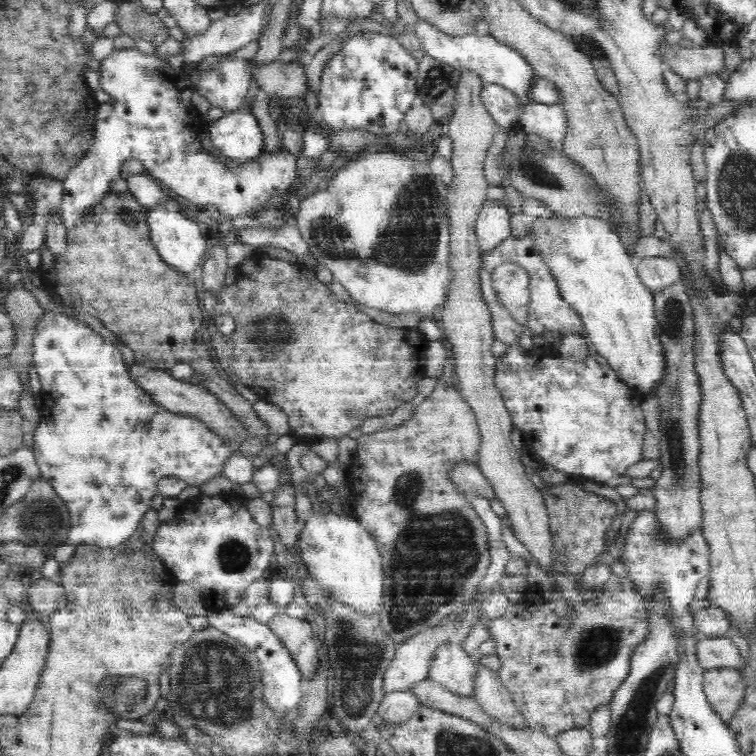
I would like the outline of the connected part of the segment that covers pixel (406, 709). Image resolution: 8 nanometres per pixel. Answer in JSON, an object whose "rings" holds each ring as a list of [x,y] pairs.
{"rings":[[[392,690],[392,692],[385,692],[382,696],[377,713],[381,716],[382,722],[400,723],[404,719],[410,718],[414,714],[416,706],[420,705],[410,692]]]}

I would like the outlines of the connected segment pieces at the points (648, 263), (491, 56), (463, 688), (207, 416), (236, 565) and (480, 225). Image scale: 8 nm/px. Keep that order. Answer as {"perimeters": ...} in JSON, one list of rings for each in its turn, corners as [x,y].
{"perimeters":[[[[652,256],[637,261],[637,271],[641,281],[649,291],[655,293],[680,280],[680,267],[672,257]]],[[[424,19],[416,22],[413,28],[426,54],[452,65],[458,70],[472,69],[476,73],[480,73],[486,83],[497,82],[502,86],[507,86],[512,91],[516,91],[522,105],[529,102],[529,90],[527,89],[529,88],[530,78],[533,76],[533,69],[515,49],[483,34],[480,36],[472,33],[461,36],[445,34]]],[[[446,644],[434,655],[429,677],[452,692],[473,696],[479,668],[477,655],[466,654],[460,645]]],[[[134,364],[129,367],[129,373],[136,382],[139,382],[162,406],[165,406],[172,412],[190,415],[202,421],[210,433],[220,438],[220,441],[234,453],[244,454],[244,457],[250,458],[246,454],[246,444],[250,438],[254,437],[245,425],[245,420],[240,418],[219,396],[216,396],[208,387],[204,385],[203,379],[194,378],[183,381],[172,376],[166,369],[153,369],[146,366]]],[[[199,494],[180,502],[174,518],[161,524],[153,540],[153,552],[170,569],[172,576],[198,589],[206,608],[214,611],[237,606],[248,586],[268,572],[273,551],[268,528],[257,524],[246,507],[232,506],[220,495]]],[[[486,198],[476,221],[476,234],[479,247],[488,251],[504,240],[512,238],[510,229],[510,214],[502,199]]]]}

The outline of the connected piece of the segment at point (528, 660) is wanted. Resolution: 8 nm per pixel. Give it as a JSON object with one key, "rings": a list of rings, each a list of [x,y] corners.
{"rings":[[[612,572],[602,590],[586,604],[565,603],[562,610],[557,610],[553,599],[544,599],[538,592],[529,593],[520,602],[512,602],[502,616],[492,619],[489,633],[502,662],[496,677],[526,717],[529,728],[555,736],[574,726],[587,727],[594,709],[606,705],[616,686],[627,677],[634,650],[652,631],[647,603],[634,591],[628,578]]]}

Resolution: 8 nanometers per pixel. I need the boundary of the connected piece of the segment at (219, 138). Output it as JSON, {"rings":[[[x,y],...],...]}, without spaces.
{"rings":[[[226,112],[204,128],[209,131],[215,148],[236,165],[254,164],[265,154],[264,133],[251,112]]]}

